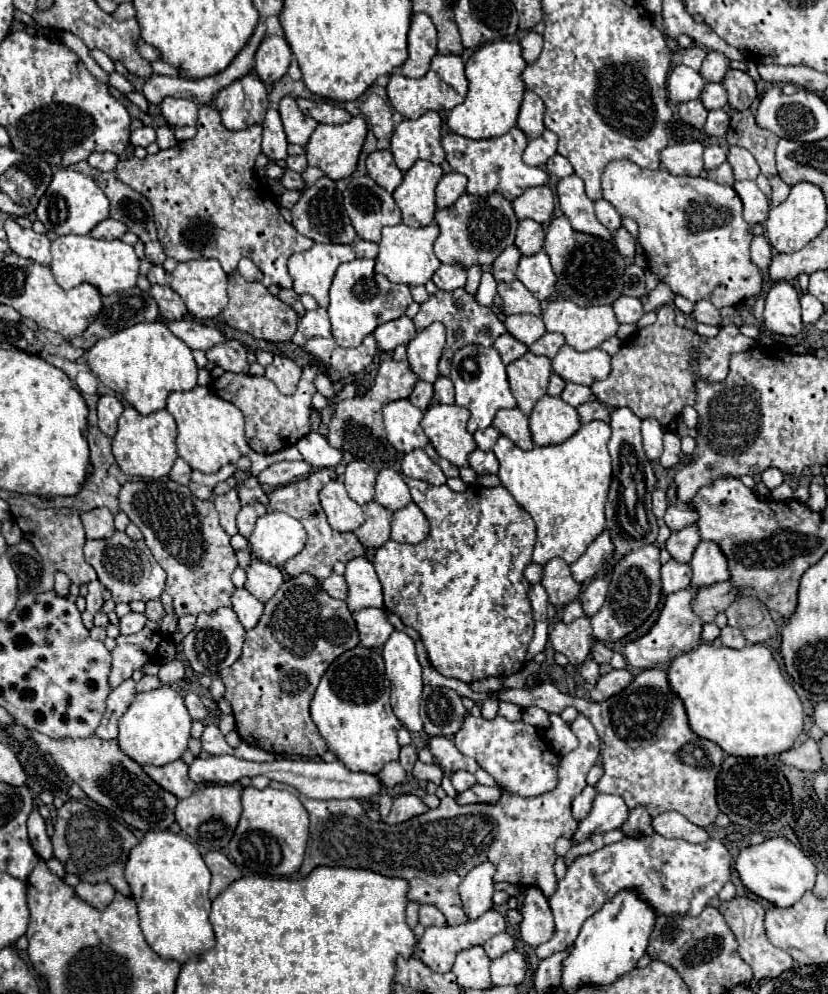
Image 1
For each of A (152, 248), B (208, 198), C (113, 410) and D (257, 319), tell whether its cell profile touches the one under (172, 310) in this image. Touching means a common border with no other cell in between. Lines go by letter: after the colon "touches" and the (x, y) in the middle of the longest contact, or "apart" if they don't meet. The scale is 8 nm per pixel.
A: apart
B: apart
C: apart
D: apart

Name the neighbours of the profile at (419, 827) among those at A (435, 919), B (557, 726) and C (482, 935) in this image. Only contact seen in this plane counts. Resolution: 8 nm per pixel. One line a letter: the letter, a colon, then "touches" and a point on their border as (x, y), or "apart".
A: touches (438, 909)
B: touches (577, 741)
C: touches (458, 924)

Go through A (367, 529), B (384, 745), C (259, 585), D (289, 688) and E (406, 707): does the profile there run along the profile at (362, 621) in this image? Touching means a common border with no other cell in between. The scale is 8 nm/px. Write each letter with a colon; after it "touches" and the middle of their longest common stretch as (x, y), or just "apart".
A: apart
B: touches (368, 647)
C: apart
D: touches (356, 627)
E: touches (387, 639)

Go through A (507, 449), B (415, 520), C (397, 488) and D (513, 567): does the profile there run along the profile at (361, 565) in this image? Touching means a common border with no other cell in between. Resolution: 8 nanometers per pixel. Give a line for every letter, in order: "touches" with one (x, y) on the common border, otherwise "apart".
A: apart
B: apart
C: apart
D: touches (380, 583)

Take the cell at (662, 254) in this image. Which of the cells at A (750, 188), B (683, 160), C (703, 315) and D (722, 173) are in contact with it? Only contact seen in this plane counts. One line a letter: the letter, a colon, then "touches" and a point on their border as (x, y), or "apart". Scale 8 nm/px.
A: touches (742, 206)
B: touches (679, 175)
C: touches (708, 301)
D: touches (715, 181)

